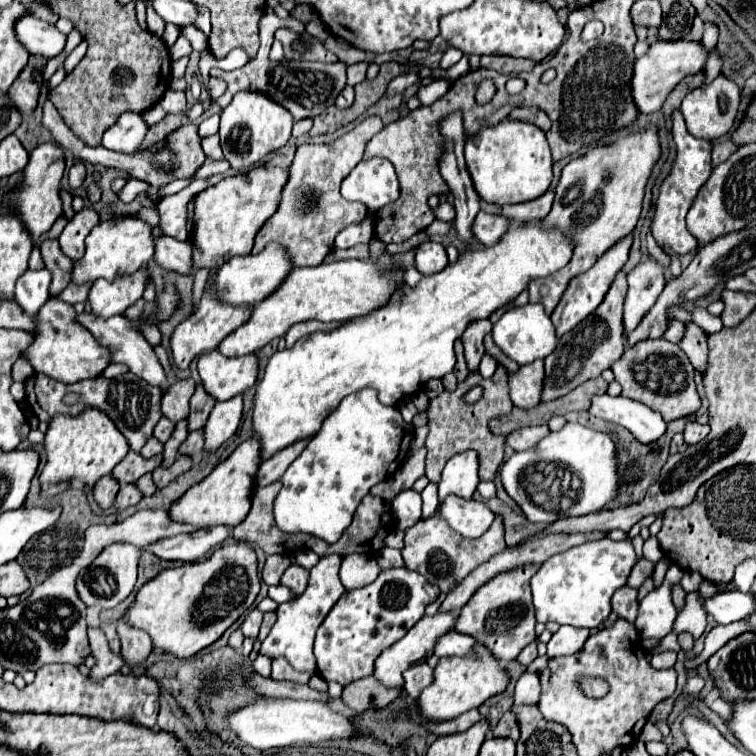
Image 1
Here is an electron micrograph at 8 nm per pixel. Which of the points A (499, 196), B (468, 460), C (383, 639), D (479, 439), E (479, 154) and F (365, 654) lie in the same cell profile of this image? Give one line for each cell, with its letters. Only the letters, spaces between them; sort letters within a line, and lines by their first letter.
A E
B
C F
D

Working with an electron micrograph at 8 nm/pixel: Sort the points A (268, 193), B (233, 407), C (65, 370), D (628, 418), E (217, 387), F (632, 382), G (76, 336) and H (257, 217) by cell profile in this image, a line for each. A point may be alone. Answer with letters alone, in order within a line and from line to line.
A H
B
C G
D
E
F

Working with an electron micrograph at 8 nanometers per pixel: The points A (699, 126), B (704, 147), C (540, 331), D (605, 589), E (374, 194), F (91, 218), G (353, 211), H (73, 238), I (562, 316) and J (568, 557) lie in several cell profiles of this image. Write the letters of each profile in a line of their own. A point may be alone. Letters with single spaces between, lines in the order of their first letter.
A
B
C
D J
E
F H
G
I

